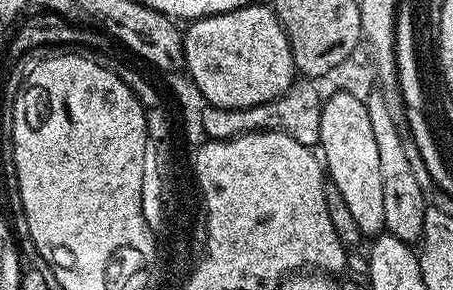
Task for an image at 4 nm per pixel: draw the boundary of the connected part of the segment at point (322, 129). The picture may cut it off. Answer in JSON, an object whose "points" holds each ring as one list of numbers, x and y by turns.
{"points":[[343,90,326,97,321,103,319,132,321,133,319,150,323,155,323,166,327,171,328,181,334,182,339,188,339,192,343,192,343,200,347,200,347,208,351,211,355,224,359,224,362,235,376,236,382,233,385,230,383,175,379,172,379,147,375,145,375,136,371,129,371,116,367,116,365,100,356,99,355,96,351,96]]}

